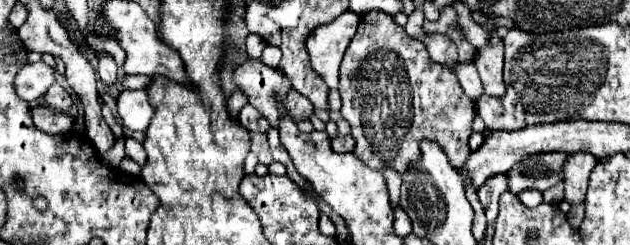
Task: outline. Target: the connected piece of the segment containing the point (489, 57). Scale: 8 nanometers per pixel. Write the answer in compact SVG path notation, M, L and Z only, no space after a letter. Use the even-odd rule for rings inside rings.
M487 31L491 37L491 45L479 49L475 59L477 71L483 81L483 89L487 95L505 97L505 83L503 83L503 43L495 37L495 31Z

